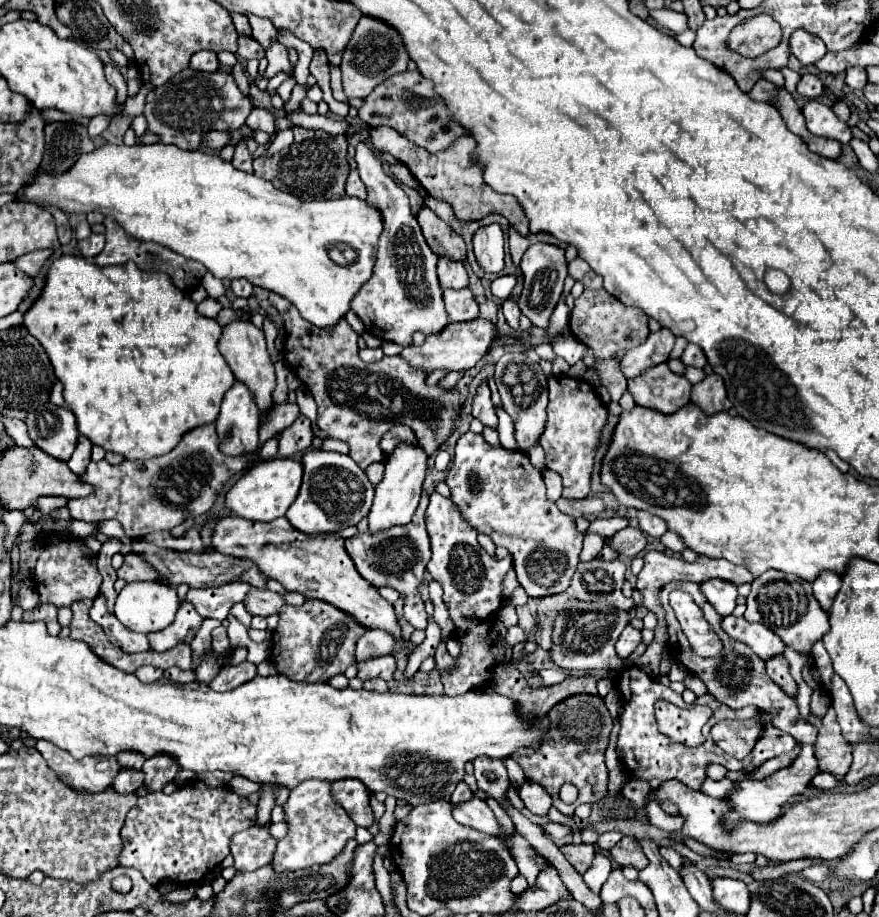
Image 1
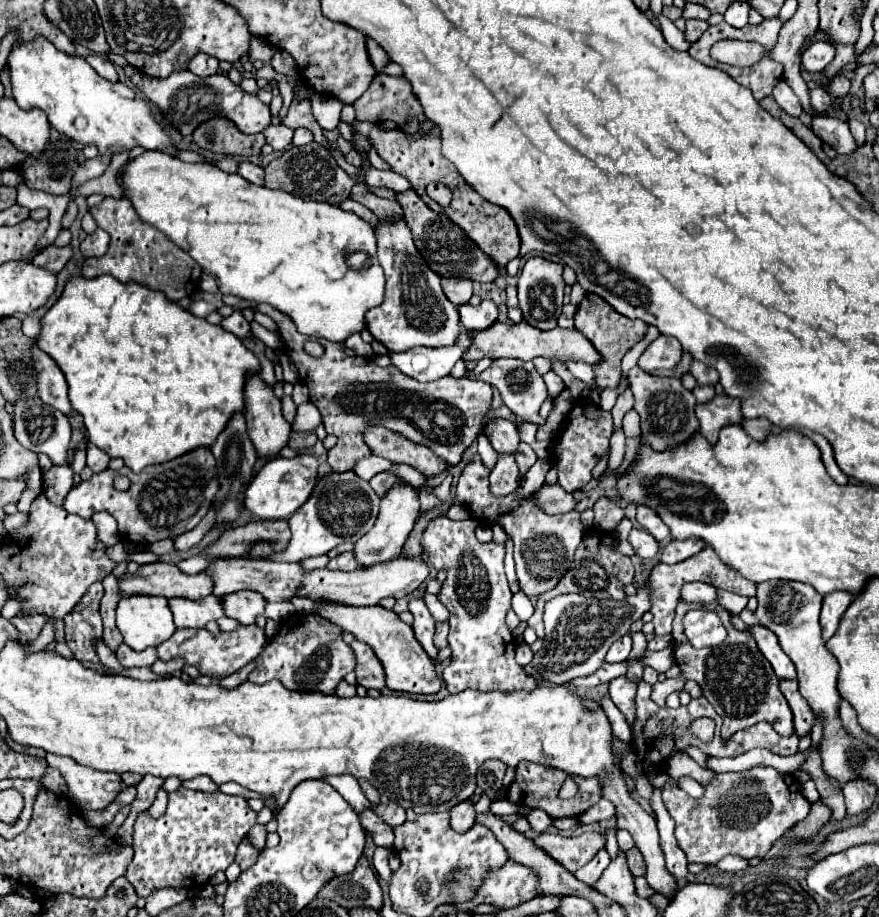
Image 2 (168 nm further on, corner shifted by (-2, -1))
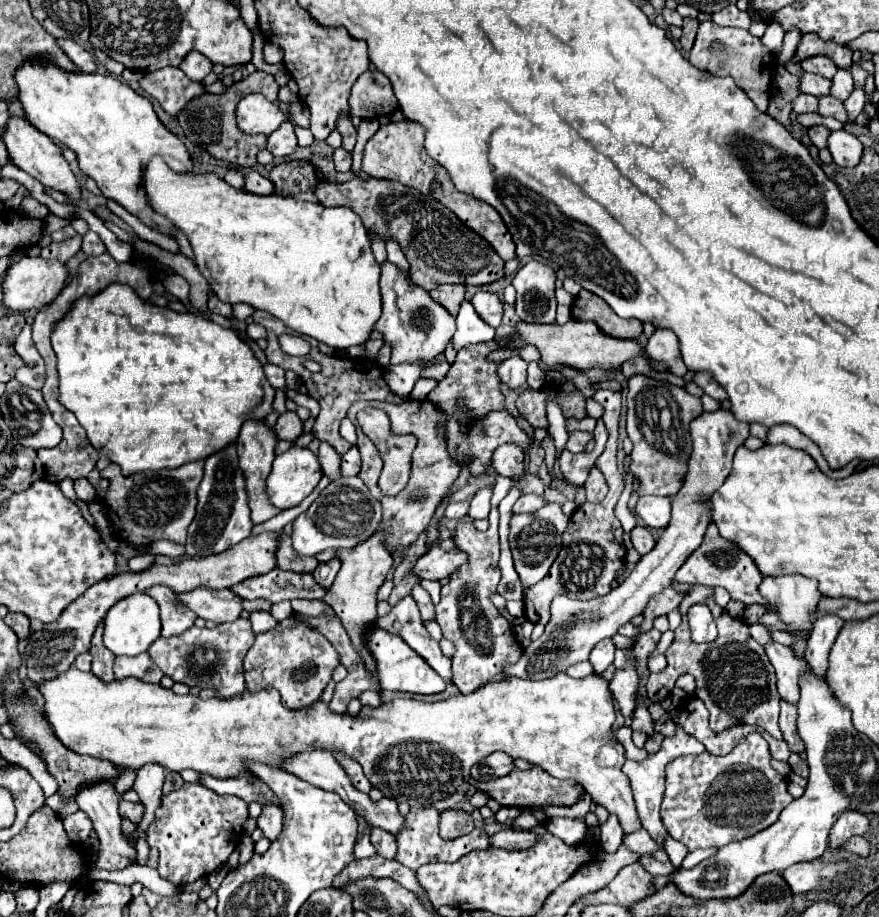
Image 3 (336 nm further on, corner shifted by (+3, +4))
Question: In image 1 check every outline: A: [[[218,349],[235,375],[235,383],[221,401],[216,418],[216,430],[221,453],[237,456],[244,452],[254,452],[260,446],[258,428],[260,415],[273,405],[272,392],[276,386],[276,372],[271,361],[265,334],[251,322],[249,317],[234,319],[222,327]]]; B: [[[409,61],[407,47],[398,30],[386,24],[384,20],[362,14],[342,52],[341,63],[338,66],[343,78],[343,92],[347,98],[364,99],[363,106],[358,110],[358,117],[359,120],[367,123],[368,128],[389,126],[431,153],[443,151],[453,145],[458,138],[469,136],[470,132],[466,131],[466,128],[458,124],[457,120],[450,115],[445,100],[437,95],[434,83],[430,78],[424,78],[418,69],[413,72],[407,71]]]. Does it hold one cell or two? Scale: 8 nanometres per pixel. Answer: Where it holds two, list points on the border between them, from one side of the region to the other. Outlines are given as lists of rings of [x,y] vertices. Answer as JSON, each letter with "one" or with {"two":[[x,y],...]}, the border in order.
{"A":{"two":[[235,379],[243,383],[252,394],[253,401],[261,413]]},"B":{"two":[[406,71],[400,71],[387,77],[364,99]]}}

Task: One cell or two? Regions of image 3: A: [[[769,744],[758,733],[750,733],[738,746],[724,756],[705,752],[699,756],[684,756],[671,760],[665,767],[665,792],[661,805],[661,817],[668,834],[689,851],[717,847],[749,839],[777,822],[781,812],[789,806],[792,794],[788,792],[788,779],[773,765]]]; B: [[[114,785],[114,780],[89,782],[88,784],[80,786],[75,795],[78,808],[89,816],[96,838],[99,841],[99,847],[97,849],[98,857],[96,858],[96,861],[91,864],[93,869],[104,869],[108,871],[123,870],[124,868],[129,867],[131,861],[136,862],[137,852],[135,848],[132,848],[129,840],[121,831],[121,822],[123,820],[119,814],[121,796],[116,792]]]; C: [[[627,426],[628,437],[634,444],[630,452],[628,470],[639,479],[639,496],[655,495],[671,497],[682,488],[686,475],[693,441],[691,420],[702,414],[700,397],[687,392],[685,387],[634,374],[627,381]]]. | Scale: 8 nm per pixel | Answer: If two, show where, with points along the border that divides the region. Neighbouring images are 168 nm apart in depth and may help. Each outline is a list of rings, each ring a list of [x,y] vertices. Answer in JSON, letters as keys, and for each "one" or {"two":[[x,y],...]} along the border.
{"A":"one","B":"one","C":"one"}

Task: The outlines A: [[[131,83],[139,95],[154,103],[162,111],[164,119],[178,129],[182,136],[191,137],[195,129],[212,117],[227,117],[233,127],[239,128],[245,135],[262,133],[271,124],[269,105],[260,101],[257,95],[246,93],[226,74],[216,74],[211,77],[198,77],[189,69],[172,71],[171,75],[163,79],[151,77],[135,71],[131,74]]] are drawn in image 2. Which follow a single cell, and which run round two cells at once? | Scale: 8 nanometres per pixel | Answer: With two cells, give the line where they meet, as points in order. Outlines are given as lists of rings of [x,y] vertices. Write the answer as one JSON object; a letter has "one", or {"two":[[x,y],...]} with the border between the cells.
{"A":"one"}

